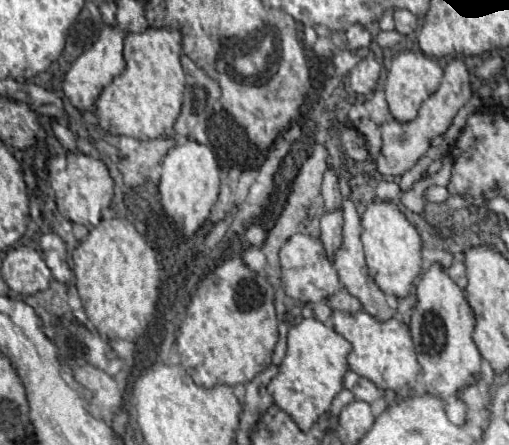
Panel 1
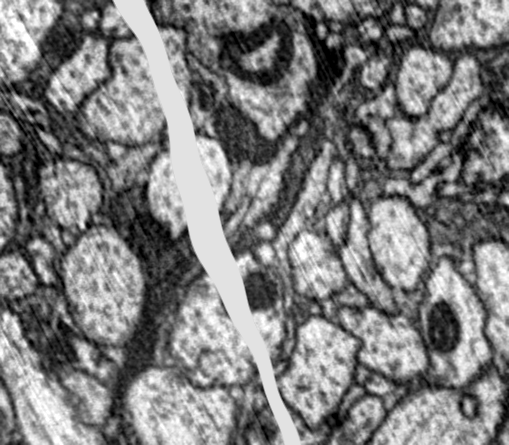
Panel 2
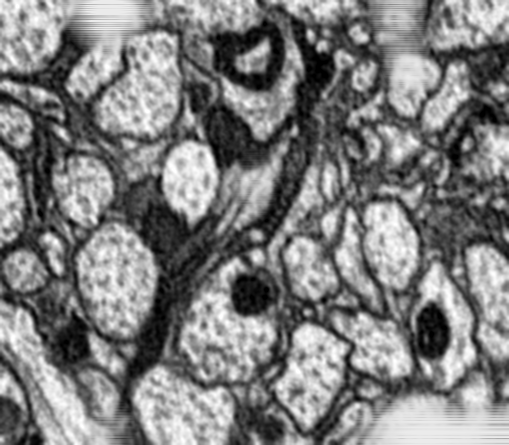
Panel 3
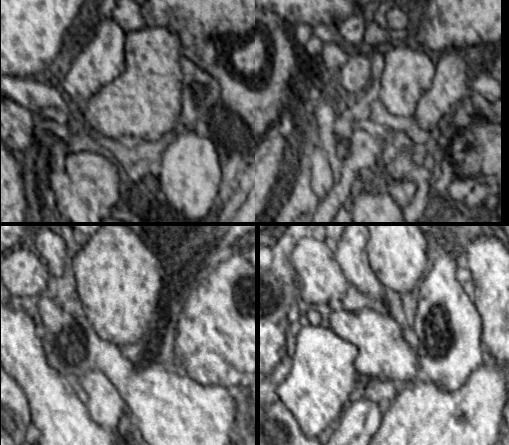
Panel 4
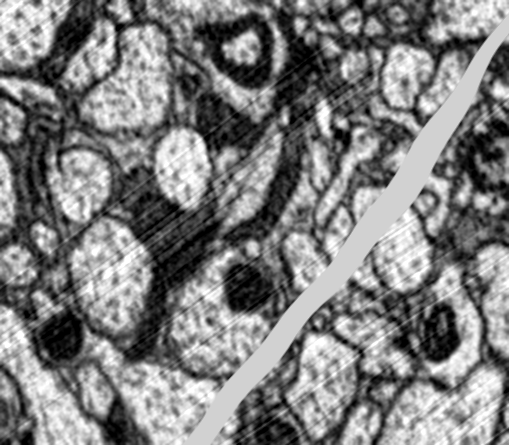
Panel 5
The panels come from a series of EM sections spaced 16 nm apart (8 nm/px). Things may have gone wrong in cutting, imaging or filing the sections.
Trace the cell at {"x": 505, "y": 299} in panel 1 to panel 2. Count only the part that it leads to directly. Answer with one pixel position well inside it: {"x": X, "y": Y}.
{"x": 503, "y": 281}

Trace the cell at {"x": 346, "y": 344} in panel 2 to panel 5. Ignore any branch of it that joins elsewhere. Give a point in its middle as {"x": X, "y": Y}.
{"x": 328, "y": 376}

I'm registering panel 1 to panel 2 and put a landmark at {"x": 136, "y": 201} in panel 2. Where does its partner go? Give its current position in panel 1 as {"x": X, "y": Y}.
{"x": 150, "y": 195}

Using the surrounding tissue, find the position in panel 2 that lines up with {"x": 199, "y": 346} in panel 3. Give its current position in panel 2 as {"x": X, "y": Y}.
{"x": 192, "y": 349}

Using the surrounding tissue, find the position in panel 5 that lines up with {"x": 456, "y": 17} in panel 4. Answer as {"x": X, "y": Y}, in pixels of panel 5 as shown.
{"x": 459, "y": 14}

